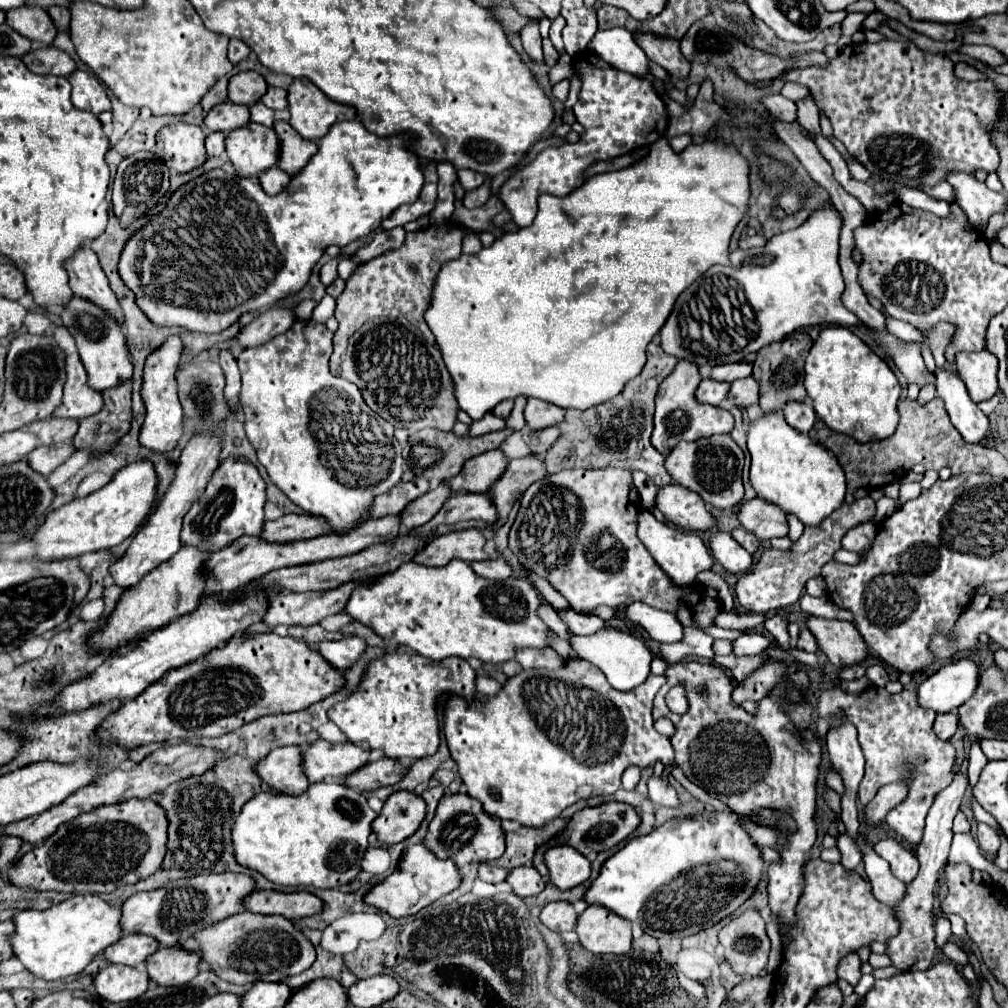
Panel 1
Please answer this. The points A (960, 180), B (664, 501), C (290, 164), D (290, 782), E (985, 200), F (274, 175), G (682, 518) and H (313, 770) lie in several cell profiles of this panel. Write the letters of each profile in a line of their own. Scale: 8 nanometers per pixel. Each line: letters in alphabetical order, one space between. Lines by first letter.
A E
B G
C
D
F
H

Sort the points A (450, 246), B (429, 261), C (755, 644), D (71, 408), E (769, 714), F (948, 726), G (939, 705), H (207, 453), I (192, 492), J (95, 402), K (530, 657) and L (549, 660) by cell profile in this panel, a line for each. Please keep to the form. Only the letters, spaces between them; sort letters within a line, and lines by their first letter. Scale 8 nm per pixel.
A B
C
D J
E
F
G
H I
K L

